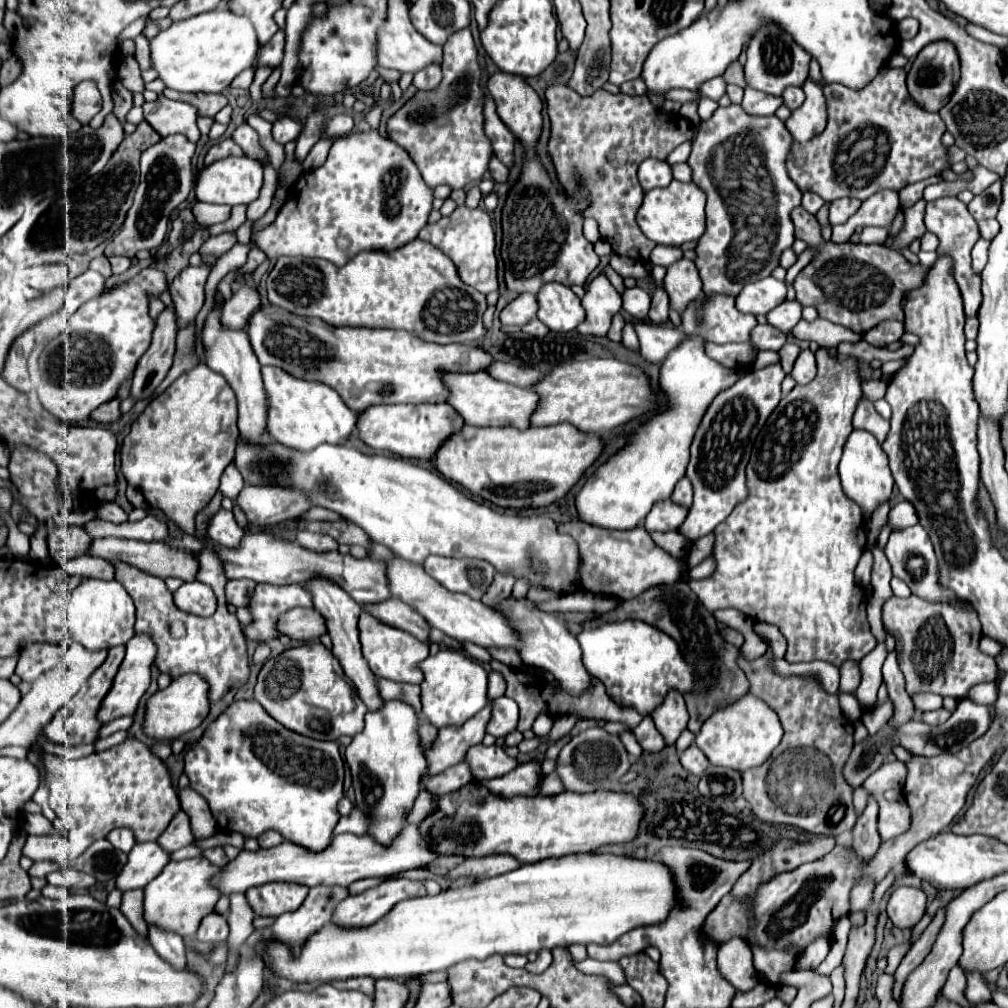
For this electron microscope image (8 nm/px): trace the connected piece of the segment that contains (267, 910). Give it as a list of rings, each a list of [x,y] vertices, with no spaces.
[[[264,883],[262,887],[250,887],[244,895],[254,913],[262,917],[278,917],[298,909],[308,895],[308,887],[296,883]]]

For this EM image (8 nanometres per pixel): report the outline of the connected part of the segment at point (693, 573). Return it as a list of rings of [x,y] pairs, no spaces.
[[[710,555],[706,557],[700,564],[689,571],[690,579],[700,580],[710,576],[716,568],[716,563]]]

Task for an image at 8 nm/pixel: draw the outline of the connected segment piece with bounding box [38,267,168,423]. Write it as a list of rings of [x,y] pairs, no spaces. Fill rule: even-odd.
[[[146,267],[136,277],[114,287],[110,293],[104,293],[98,299],[86,301],[70,319],[72,333],[60,335],[48,341],[38,357],[38,367],[42,375],[42,381],[38,385],[38,395],[40,395],[44,409],[54,413],[64,423],[76,423],[76,421],[88,419],[90,411],[96,409],[98,405],[114,399],[122,381],[134,371],[138,359],[150,347],[150,335],[154,331],[154,321],[148,315],[148,305],[150,305],[150,297],[158,299],[164,291],[168,291],[166,273],[156,267]]]

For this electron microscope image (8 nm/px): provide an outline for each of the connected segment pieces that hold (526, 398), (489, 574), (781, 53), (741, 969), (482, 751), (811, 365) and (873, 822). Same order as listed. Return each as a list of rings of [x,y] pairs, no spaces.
[[[462,373],[446,375],[446,385],[450,389],[450,403],[466,421],[474,427],[516,427],[520,431],[532,427],[530,417],[540,405],[540,395],[534,389],[520,389],[516,385],[502,383],[490,373]]]
[[[430,555],[424,561],[424,571],[452,593],[464,593],[480,599],[494,581],[494,567],[478,559],[450,559]]]
[[[764,23],[754,31],[748,43],[748,61],[744,63],[746,85],[768,95],[782,95],[788,85],[802,85],[808,77],[810,55],[792,39],[792,35],[778,23]]]
[[[738,937],[718,947],[718,971],[736,991],[742,993],[754,989],[758,983],[758,975],[752,965],[752,949]]]
[[[474,745],[470,747],[466,761],[474,771],[474,779],[492,779],[502,777],[518,767],[518,761],[508,757],[506,751],[498,745]]]
[[[804,349],[792,369],[792,377],[796,379],[798,385],[806,385],[816,377],[816,357],[810,349]]]
[[[868,797],[868,805],[864,813],[858,817],[854,827],[854,851],[858,851],[858,857],[862,861],[870,859],[874,855],[874,849],[878,849],[880,835],[878,835],[878,801],[874,797]]]

